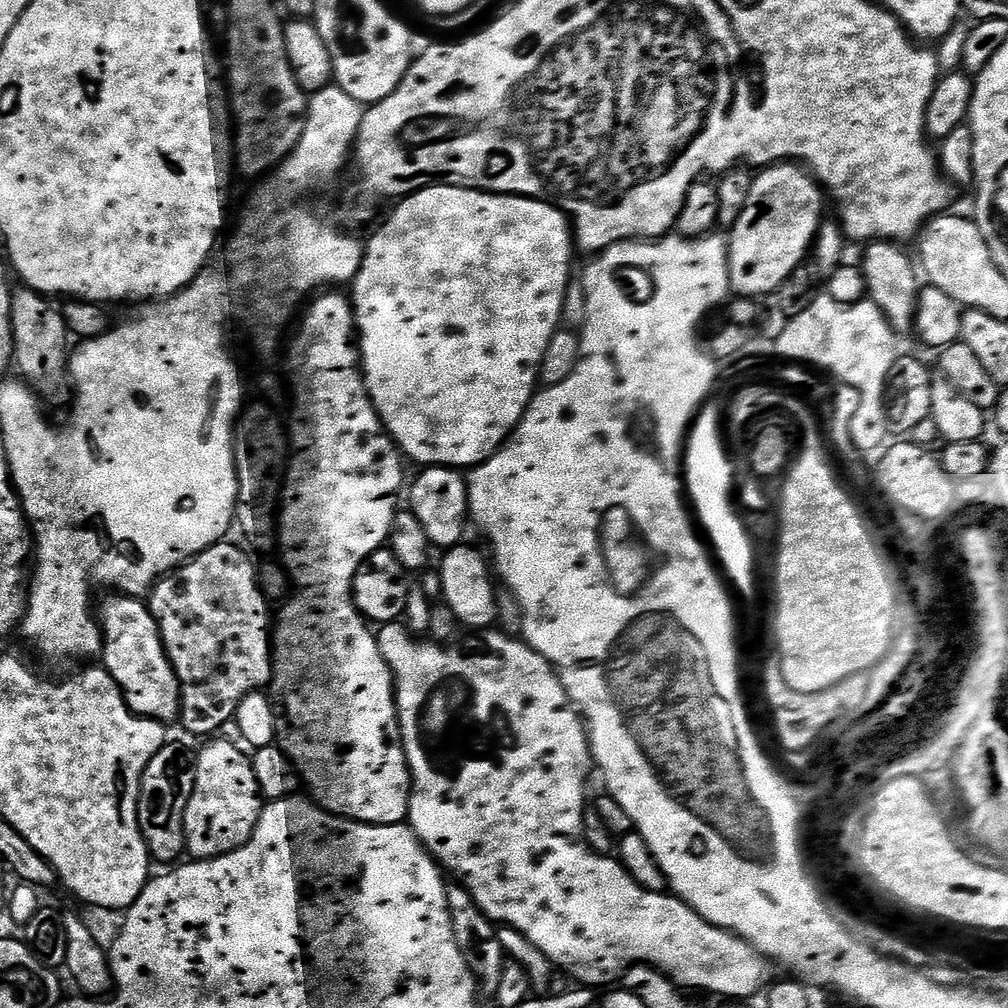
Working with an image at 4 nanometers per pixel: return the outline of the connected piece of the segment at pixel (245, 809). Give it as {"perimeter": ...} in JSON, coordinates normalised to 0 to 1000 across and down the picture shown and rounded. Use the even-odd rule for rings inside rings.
{"perimeter":[[[210,732],[205,735],[206,738],[202,743],[197,743],[194,746],[194,771],[192,772],[192,784],[188,788],[188,796],[185,796],[185,808],[183,809],[183,840],[186,848],[190,853],[207,853],[213,849],[219,849],[220,847],[228,847],[232,843],[239,841],[246,832],[252,827],[252,823],[256,819],[256,812],[258,806],[262,803],[263,795],[258,788],[258,781],[256,780],[256,772],[252,772],[252,760],[250,759],[247,747],[237,737],[229,738],[226,734],[214,734],[218,732]]]}

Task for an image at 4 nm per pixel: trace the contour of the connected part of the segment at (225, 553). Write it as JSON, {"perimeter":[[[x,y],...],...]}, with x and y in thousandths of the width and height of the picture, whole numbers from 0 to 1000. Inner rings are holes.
{"perimeter":[[[219,538],[208,542],[204,546],[200,546],[200,550],[191,552],[185,560],[179,561],[174,567],[160,571],[152,581],[149,590],[146,592],[145,598],[147,604],[151,607],[151,611],[157,617],[159,622],[159,632],[163,638],[165,649],[169,653],[169,657],[173,661],[173,665],[177,669],[177,677],[179,678],[179,708],[178,717],[183,717],[183,722],[190,730],[209,731],[217,724],[221,718],[229,719],[231,717],[236,700],[240,696],[240,692],[244,692],[249,687],[256,687],[271,678],[270,657],[272,654],[272,607],[269,607],[268,597],[260,589],[260,585],[256,581],[256,573],[254,572],[256,563],[250,556],[237,544],[234,540],[226,540],[227,538]]]}

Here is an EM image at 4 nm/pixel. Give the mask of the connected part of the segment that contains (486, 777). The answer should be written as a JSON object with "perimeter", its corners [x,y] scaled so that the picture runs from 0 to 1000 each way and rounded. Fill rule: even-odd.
{"perimeter":[[[400,618],[382,619],[373,627],[373,636],[379,645],[379,651],[389,666],[393,677],[393,707],[397,713],[397,734],[401,738],[401,747],[405,753],[405,763],[409,769],[409,791],[405,801],[404,816],[411,827],[421,836],[429,852],[441,866],[449,865],[458,874],[458,878],[468,889],[474,900],[480,904],[492,919],[503,919],[514,923],[555,963],[563,965],[568,973],[579,978],[607,978],[618,969],[625,960],[632,956],[642,956],[664,968],[676,981],[695,980],[698,984],[707,984],[710,988],[723,988],[726,992],[738,992],[749,984],[757,985],[763,979],[762,959],[764,953],[744,935],[722,925],[719,921],[700,915],[700,911],[686,901],[670,887],[646,885],[636,879],[614,852],[603,847],[590,845],[579,831],[579,777],[583,774],[583,761],[588,761],[587,740],[583,733],[583,723],[574,705],[563,692],[563,686],[558,681],[555,670],[548,658],[538,649],[534,649],[519,634],[501,631],[496,625],[480,625],[468,629],[461,639],[441,641],[425,633],[414,633]]]}

